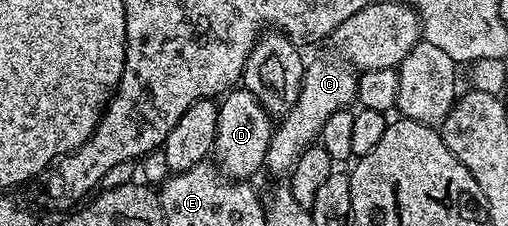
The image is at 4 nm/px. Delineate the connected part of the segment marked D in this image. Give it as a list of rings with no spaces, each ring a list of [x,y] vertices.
[[[232,89],[218,100],[219,116],[217,117],[217,137],[213,152],[214,162],[220,172],[228,179],[240,181],[254,180],[254,175],[264,170],[267,161],[267,150],[273,130],[272,116],[245,89]]]

